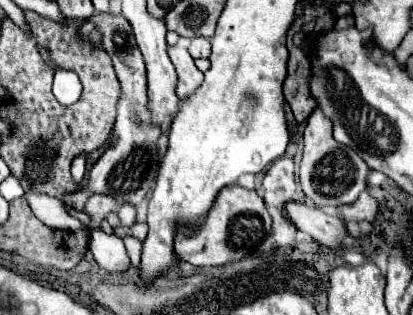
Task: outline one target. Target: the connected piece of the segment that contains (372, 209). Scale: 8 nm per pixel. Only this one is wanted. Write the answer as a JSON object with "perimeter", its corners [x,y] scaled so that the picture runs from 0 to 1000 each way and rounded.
{"perimeter":[[[879,610],[869,635],[826,660],[826,686],[835,705],[869,705],[869,698],[903,705],[913,679],[918,679],[918,648],[893,610]]]}

